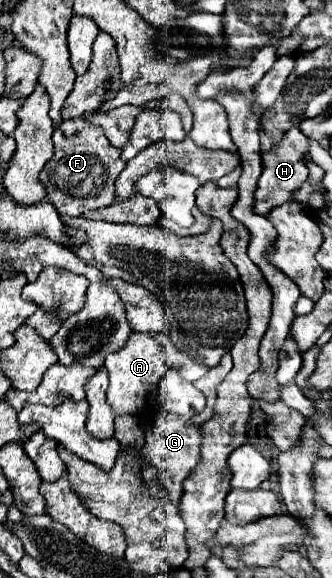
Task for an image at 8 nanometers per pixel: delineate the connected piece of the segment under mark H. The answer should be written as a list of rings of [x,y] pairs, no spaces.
[[[299,127],[289,129],[289,133],[281,139],[277,147],[271,151],[263,153],[263,173],[259,177],[259,185],[255,191],[257,203],[255,203],[255,213],[267,215],[271,209],[283,205],[283,203],[293,203],[293,193],[305,183],[309,171],[307,171],[307,157],[309,157],[309,139],[299,131]]]

